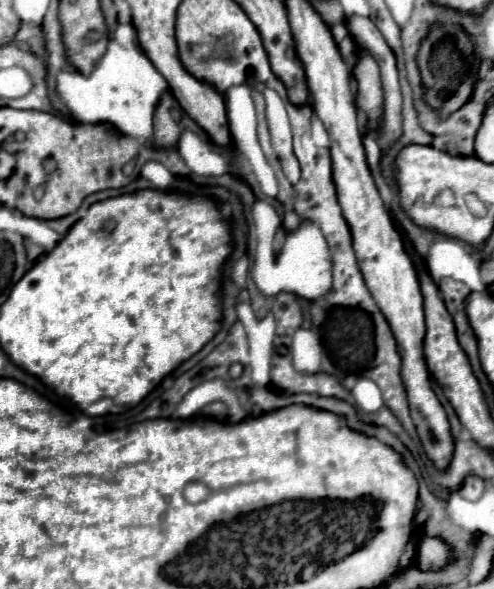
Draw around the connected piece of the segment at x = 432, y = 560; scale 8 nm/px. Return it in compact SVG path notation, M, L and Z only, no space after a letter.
M421 538L417 562L423 570L437 570L443 568L449 560L449 548L441 538Z

